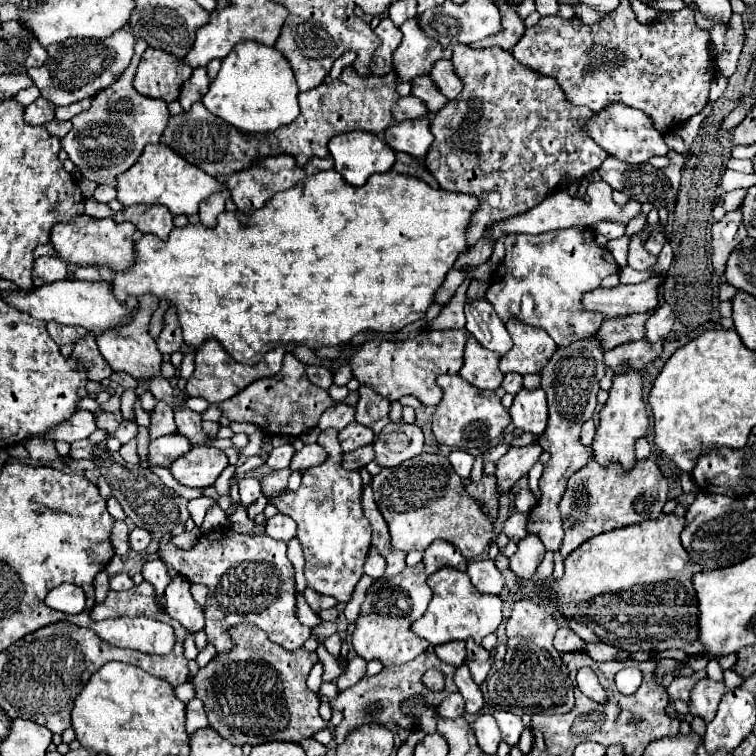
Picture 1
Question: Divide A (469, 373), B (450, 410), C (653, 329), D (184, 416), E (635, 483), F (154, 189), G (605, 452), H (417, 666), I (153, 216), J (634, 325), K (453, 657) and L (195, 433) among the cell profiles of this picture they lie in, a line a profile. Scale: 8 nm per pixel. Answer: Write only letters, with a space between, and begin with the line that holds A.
A
B
C
D L
E
F
G
H
I
J
K

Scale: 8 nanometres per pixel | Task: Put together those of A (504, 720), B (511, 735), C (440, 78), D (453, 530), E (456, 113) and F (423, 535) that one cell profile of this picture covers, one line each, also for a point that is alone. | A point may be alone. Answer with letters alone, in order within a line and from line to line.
A B
C
D F
E

